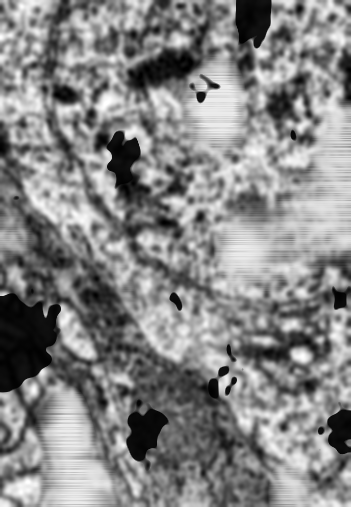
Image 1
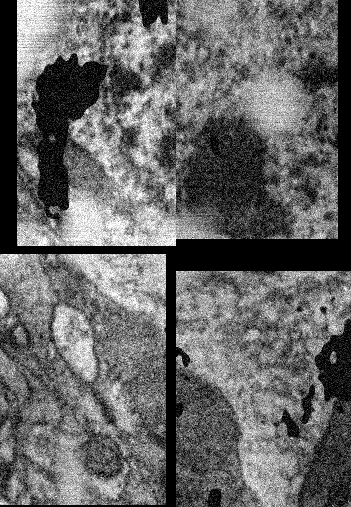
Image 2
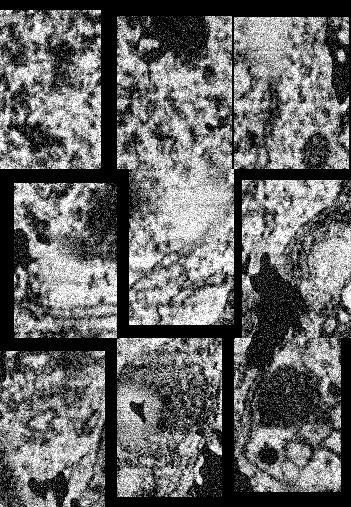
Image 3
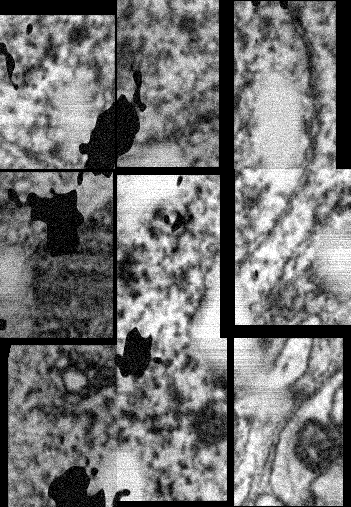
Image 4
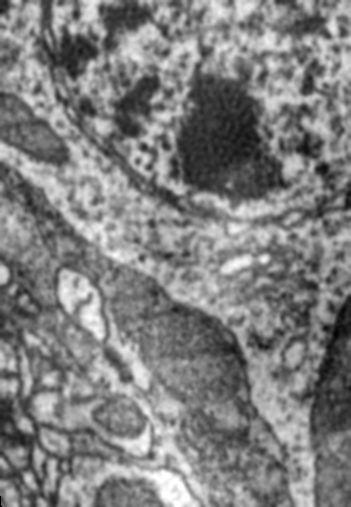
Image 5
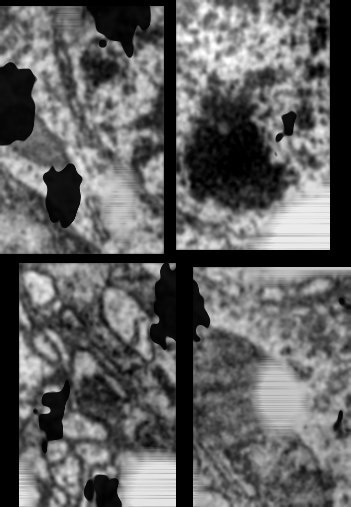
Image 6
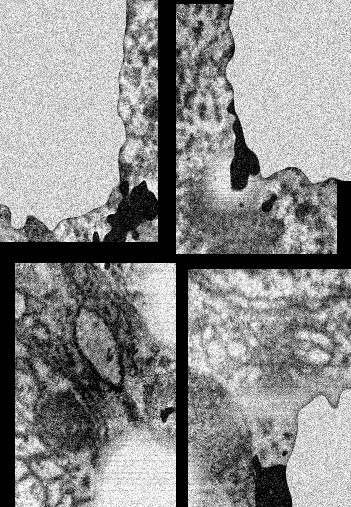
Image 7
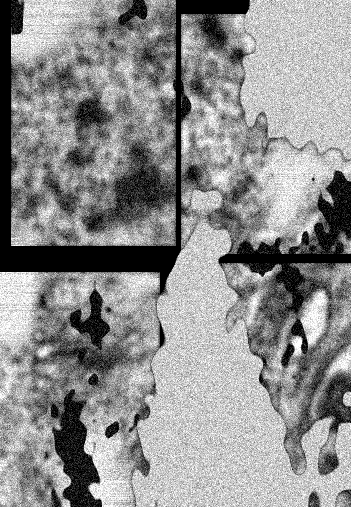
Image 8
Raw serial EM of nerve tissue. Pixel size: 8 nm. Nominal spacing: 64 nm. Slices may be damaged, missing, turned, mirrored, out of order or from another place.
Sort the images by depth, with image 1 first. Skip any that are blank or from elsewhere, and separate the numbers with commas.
1, 4, 8, 3, 7, 6, 5, 2

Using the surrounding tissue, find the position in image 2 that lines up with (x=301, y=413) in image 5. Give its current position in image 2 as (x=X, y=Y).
(x=289, y=493)

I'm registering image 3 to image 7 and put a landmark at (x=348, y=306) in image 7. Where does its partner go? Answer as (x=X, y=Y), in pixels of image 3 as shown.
(x=22, y=311)

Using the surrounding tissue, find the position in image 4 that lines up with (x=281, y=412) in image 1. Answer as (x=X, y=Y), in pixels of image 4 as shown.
(x=100, y=441)

